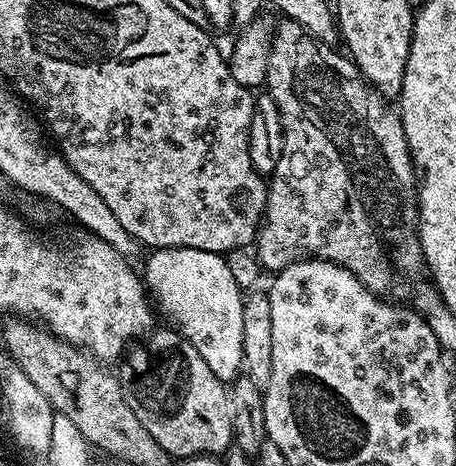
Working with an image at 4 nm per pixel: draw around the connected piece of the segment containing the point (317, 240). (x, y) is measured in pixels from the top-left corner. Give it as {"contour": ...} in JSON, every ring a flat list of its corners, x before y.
{"contour":[[285,19,279,22,274,25,274,38,270,43,265,88,279,108,283,129,283,151,273,173,268,177,266,211,262,214,262,223,256,234,258,264,263,270,277,271,288,267,294,261,318,257,321,261,331,261,352,271,352,275,356,275,356,279,360,279,360,283,364,283,364,287,368,287,368,291,372,291,377,297,384,297,395,303,409,302,414,290,423,284,427,267,418,238,418,187,414,180,414,163,410,160,410,148,404,135,401,116,393,108,390,110,386,106,389,104,379,93,371,90,366,78,345,52,337,53,339,50,335,46,326,45,308,35,308,31,300,27,300,23]]}

